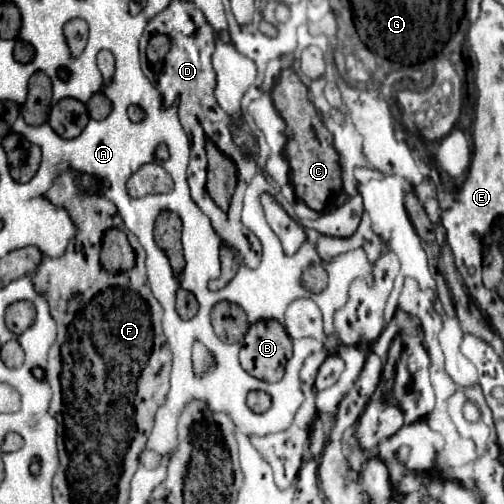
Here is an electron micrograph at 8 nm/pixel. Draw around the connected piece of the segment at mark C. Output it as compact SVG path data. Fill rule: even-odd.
M289 68L281 70L271 90L271 100L287 124L285 156L291 166L291 184L295 196L303 200L311 210L321 212L325 210L327 202L341 190L341 168L339 168L339 156L331 142L333 136L319 120L315 106L307 100L305 84L299 80L299 76L293 70Z

